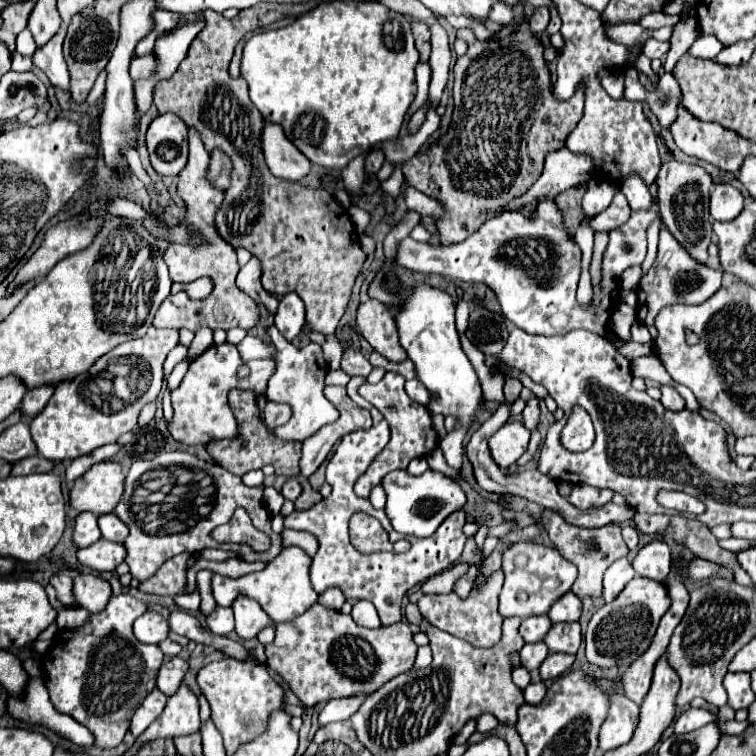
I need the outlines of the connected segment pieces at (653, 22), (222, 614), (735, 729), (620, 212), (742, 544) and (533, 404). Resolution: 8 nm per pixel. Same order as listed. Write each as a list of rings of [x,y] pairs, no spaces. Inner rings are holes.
[[[653,12],[653,14],[647,14],[639,20],[645,28],[661,28],[661,26],[673,26],[675,22],[679,22],[679,14],[671,16],[671,14],[665,14],[665,12]]]
[[[217,606],[209,616],[207,616],[207,626],[213,634],[219,636],[227,636],[229,632],[233,632],[233,616],[231,616],[231,608],[221,608]]]
[[[729,720],[729,722],[723,722],[723,724],[719,724],[719,732],[721,734],[739,734],[739,732],[743,732],[745,728],[749,726],[749,722],[737,722],[737,720]]]
[[[617,192],[613,202],[609,204],[609,208],[605,212],[597,214],[591,220],[591,226],[593,226],[593,230],[605,230],[605,232],[609,232],[611,228],[623,224],[627,220],[627,216],[631,216],[631,208],[627,204],[627,198],[621,192]]]
[[[727,538],[727,540],[719,540],[719,546],[721,546],[723,550],[739,552],[739,550],[751,548],[751,546],[755,546],[755,544],[753,544],[753,542],[747,542],[747,540],[735,540],[735,538]]]
[[[531,398],[523,410],[523,424],[529,432],[537,430],[539,426],[539,398]]]

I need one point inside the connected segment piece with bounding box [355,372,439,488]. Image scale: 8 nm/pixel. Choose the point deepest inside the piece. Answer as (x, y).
(412, 436)

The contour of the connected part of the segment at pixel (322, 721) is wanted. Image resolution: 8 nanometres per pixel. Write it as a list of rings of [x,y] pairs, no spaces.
[[[353,696],[351,700],[329,700],[319,712],[319,726],[349,720],[349,716],[359,710],[359,704],[363,704],[363,700],[363,696]]]

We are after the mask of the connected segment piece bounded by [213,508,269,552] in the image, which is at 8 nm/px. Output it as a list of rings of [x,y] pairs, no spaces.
[[[237,508],[233,518],[215,528],[213,532],[213,538],[217,542],[233,542],[233,544],[249,544],[251,548],[255,548],[257,552],[261,550],[267,550],[269,548],[269,540],[263,532],[259,532],[253,524],[251,524],[251,518],[247,516],[247,512],[243,508]]]

